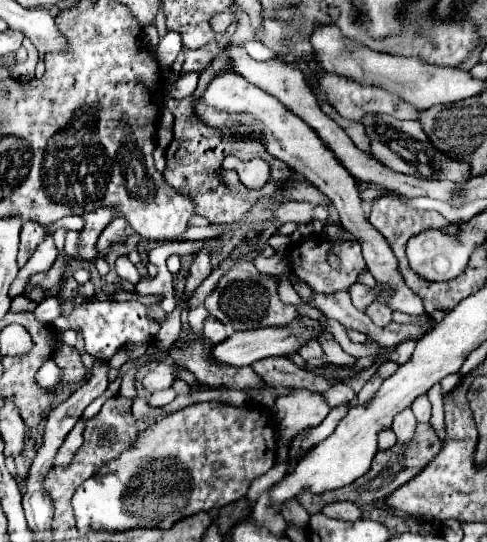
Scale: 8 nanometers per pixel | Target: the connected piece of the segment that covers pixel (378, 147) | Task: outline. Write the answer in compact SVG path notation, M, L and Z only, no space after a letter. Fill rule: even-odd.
M366 114L362 124L366 128L366 134L372 138L374 158L378 158L390 170L400 174L410 174L416 178L426 178L426 180L450 180L450 182L470 180L470 164L454 162L438 148L434 148L418 122L402 122L388 114Z

